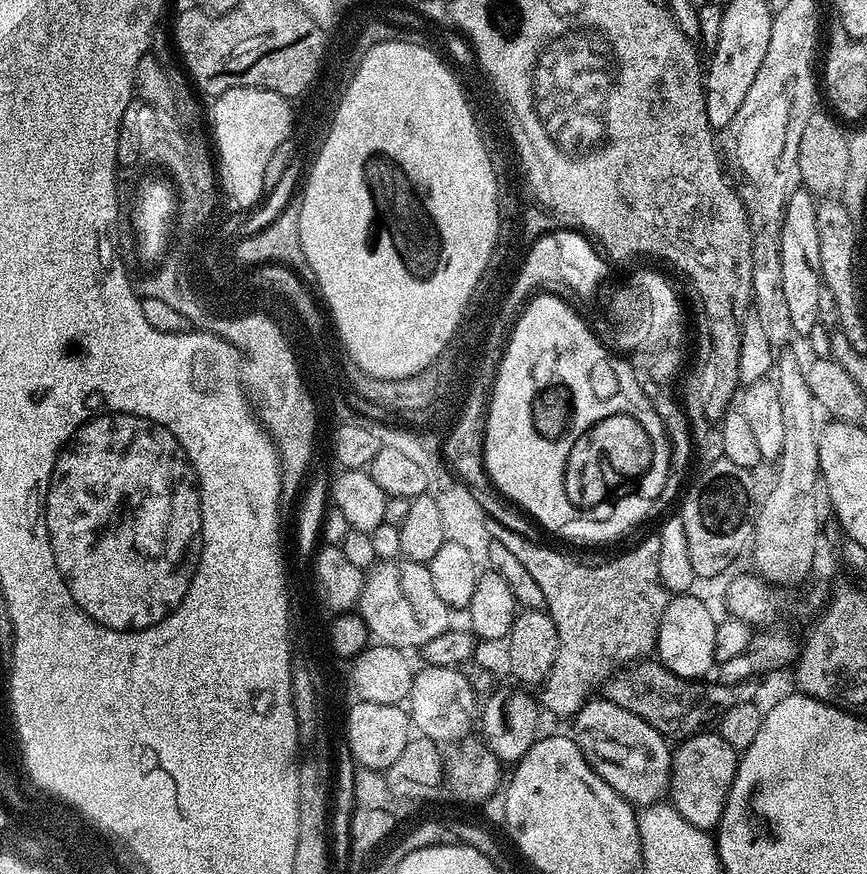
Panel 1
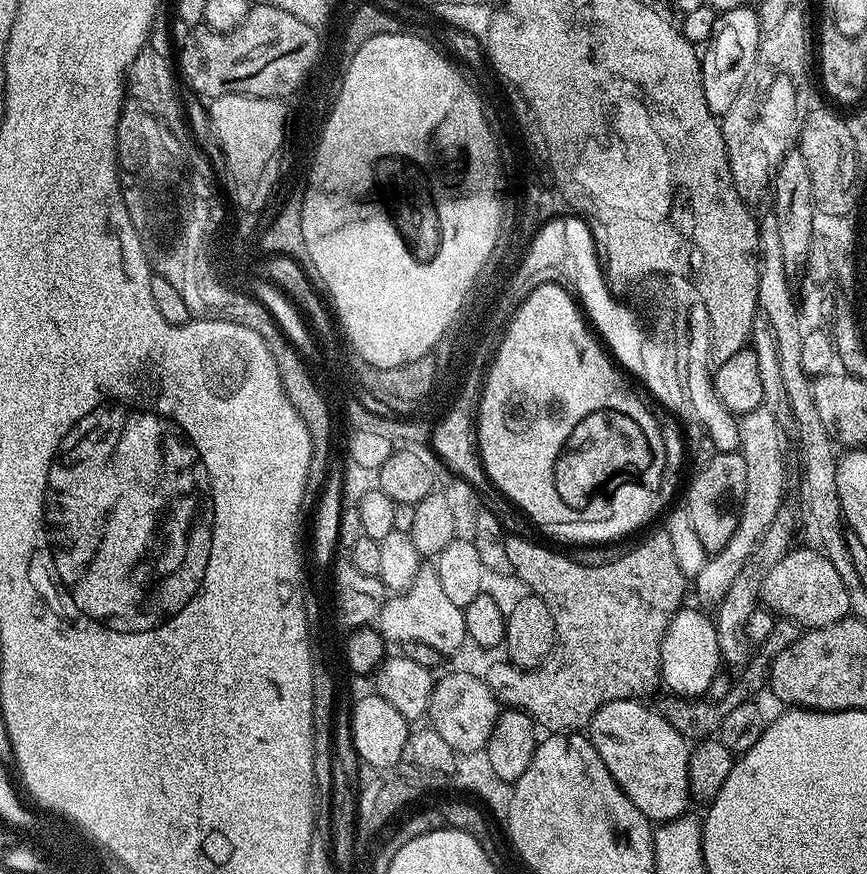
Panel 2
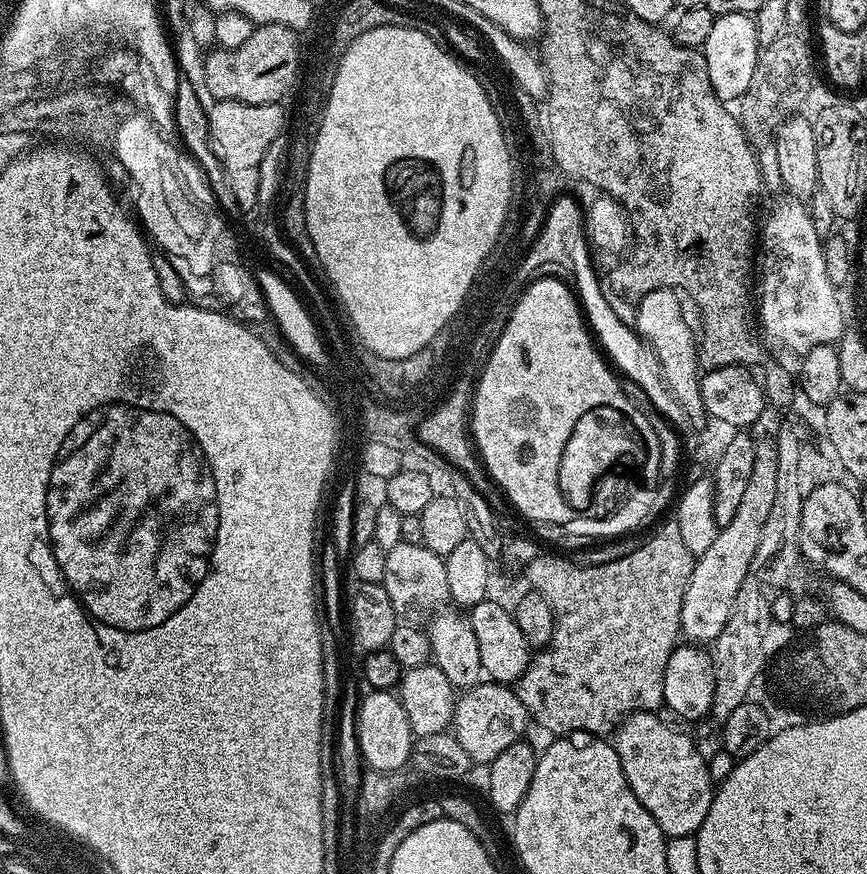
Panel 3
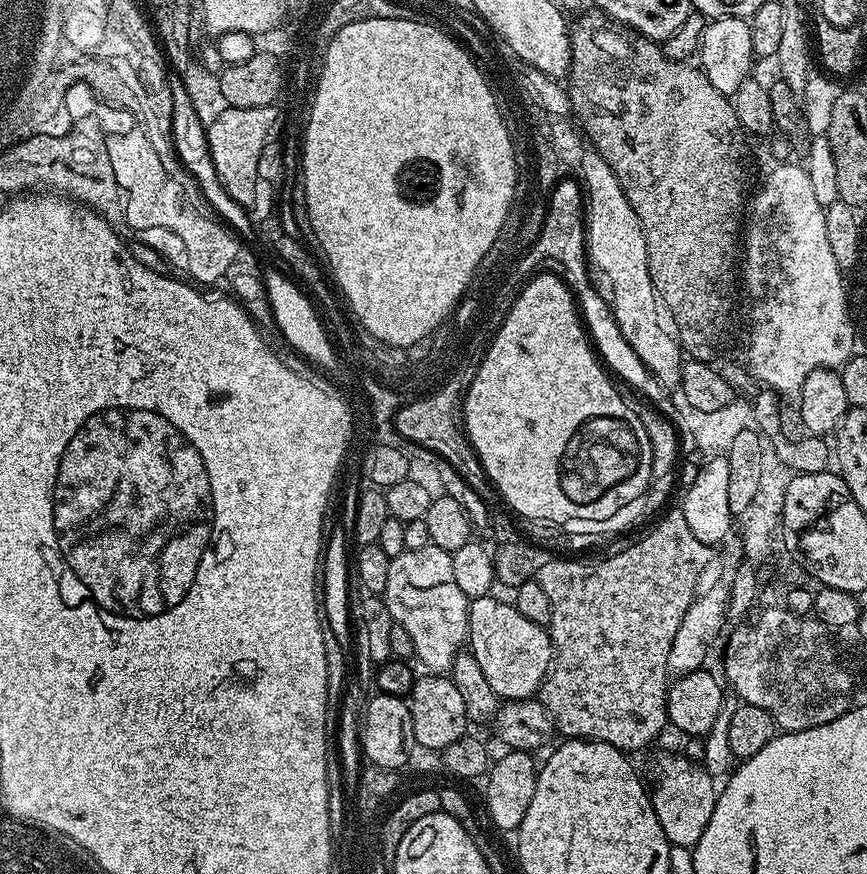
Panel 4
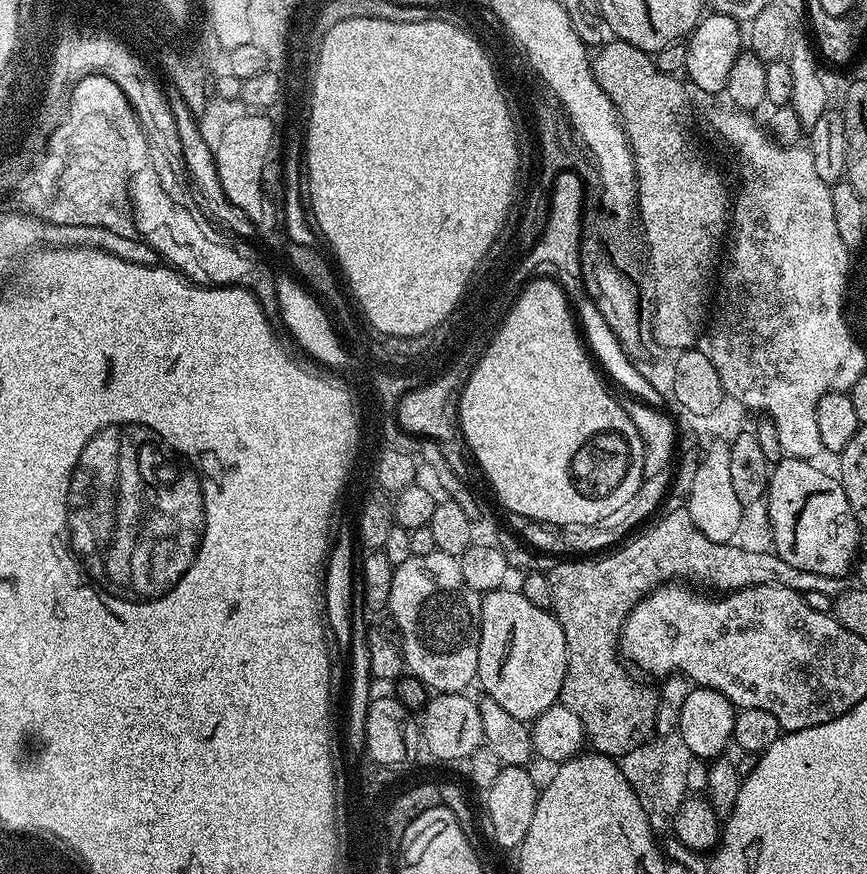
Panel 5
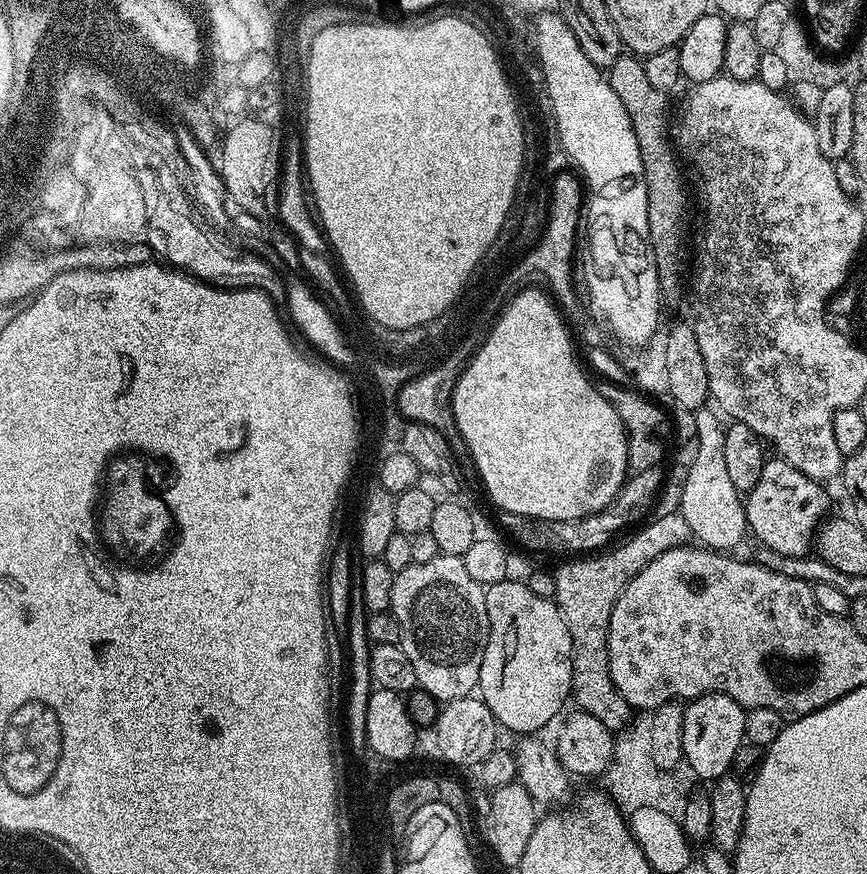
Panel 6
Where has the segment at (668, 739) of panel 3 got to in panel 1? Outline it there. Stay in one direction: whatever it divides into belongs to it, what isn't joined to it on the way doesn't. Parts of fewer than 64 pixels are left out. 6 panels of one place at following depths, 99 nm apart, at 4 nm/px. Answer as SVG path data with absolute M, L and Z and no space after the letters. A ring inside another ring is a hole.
M589 698L571 724L571 735L592 769L624 800L641 808L659 803L667 795L673 751L667 737L648 722L610 700Z

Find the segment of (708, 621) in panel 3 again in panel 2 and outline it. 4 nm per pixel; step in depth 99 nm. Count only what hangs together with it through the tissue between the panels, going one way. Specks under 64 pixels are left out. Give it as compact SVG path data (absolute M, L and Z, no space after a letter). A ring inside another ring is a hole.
M761 406L754 411L741 415L740 421L740 453L746 462L746 498L740 507L740 520L735 528L734 534L721 551L713 553L709 560L694 578L696 592L704 602L721 602L734 579L743 573L743 566L747 562L750 554L754 554L757 545L766 529L775 520L777 512L784 506L784 492L786 490L786 430L776 420L776 416L767 408Z

